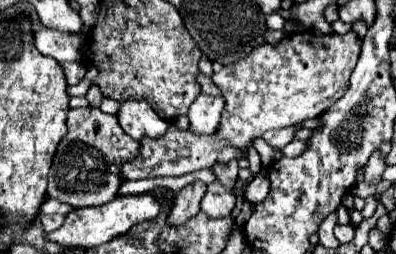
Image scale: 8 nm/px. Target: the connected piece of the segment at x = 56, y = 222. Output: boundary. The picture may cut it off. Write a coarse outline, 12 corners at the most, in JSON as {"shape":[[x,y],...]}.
{"shape":[[40,215],[46,233],[62,227],[62,215]]}

